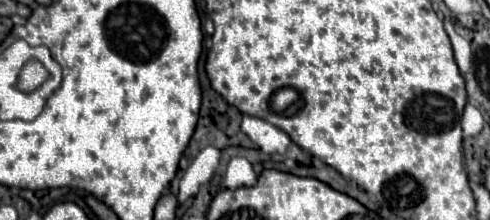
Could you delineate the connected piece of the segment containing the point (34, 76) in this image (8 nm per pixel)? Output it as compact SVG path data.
M37 61L28 62L21 70L17 89L23 93L33 93L49 76L49 72Z

